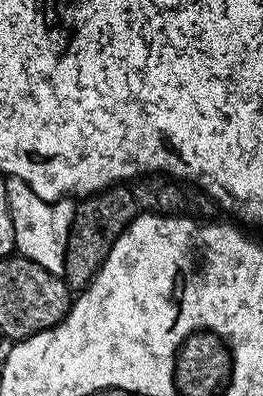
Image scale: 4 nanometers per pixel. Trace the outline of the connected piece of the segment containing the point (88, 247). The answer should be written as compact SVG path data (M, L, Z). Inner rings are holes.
M113 185L79 200L72 228L68 234L63 280L72 289L83 289L102 269L114 241L136 218L138 208L131 190L124 185Z

